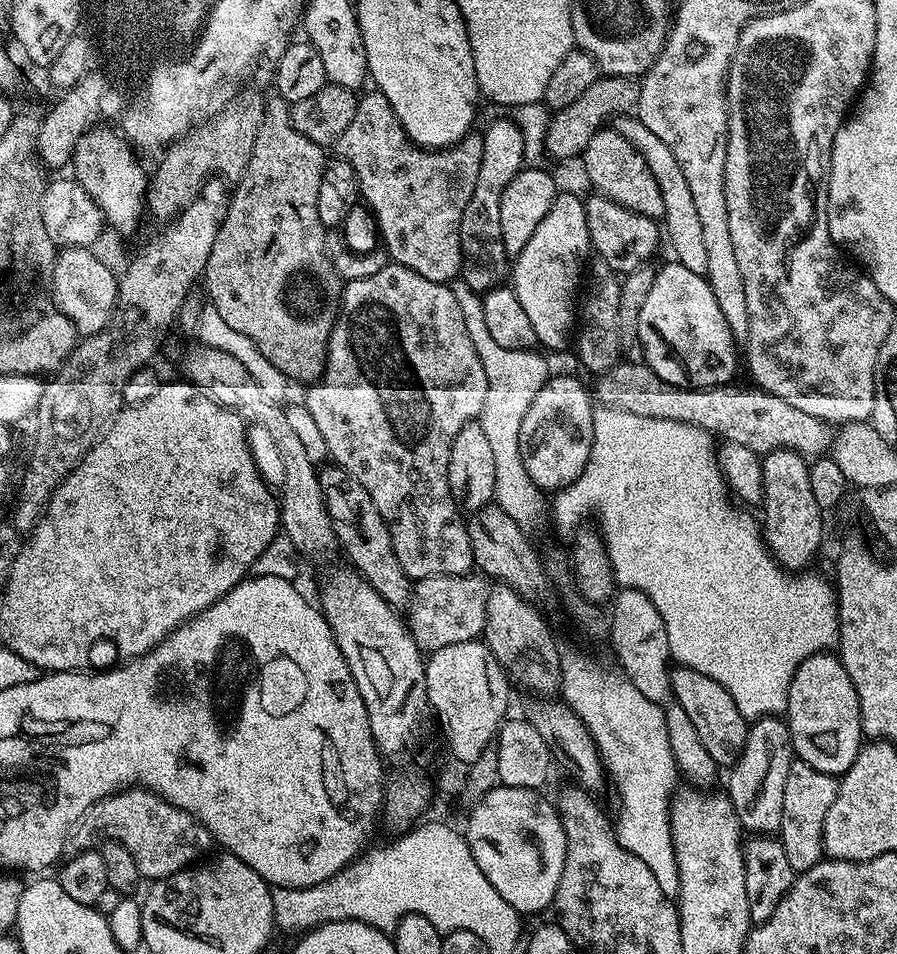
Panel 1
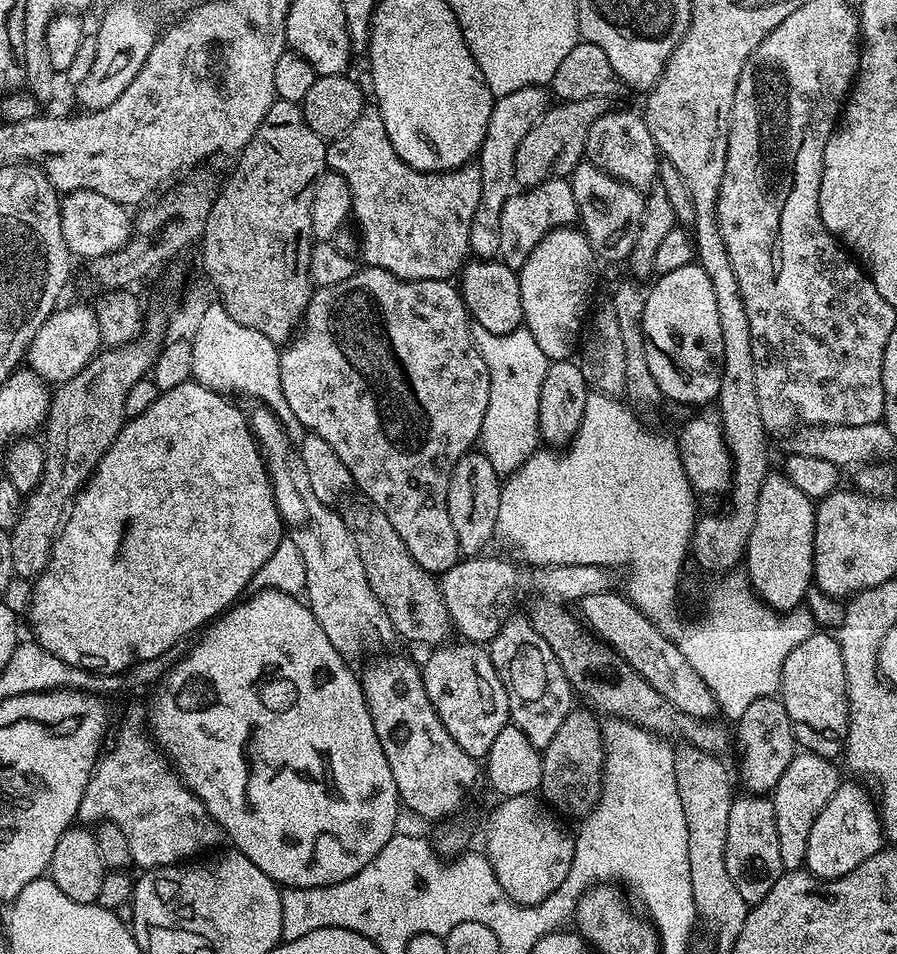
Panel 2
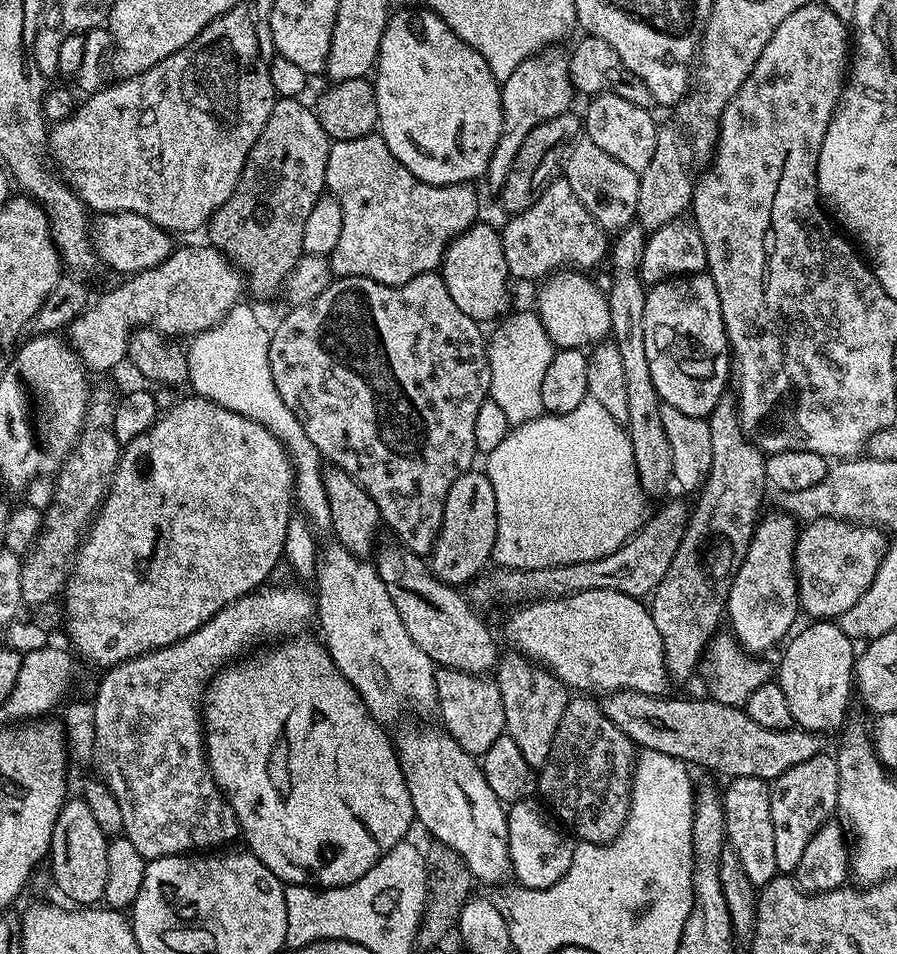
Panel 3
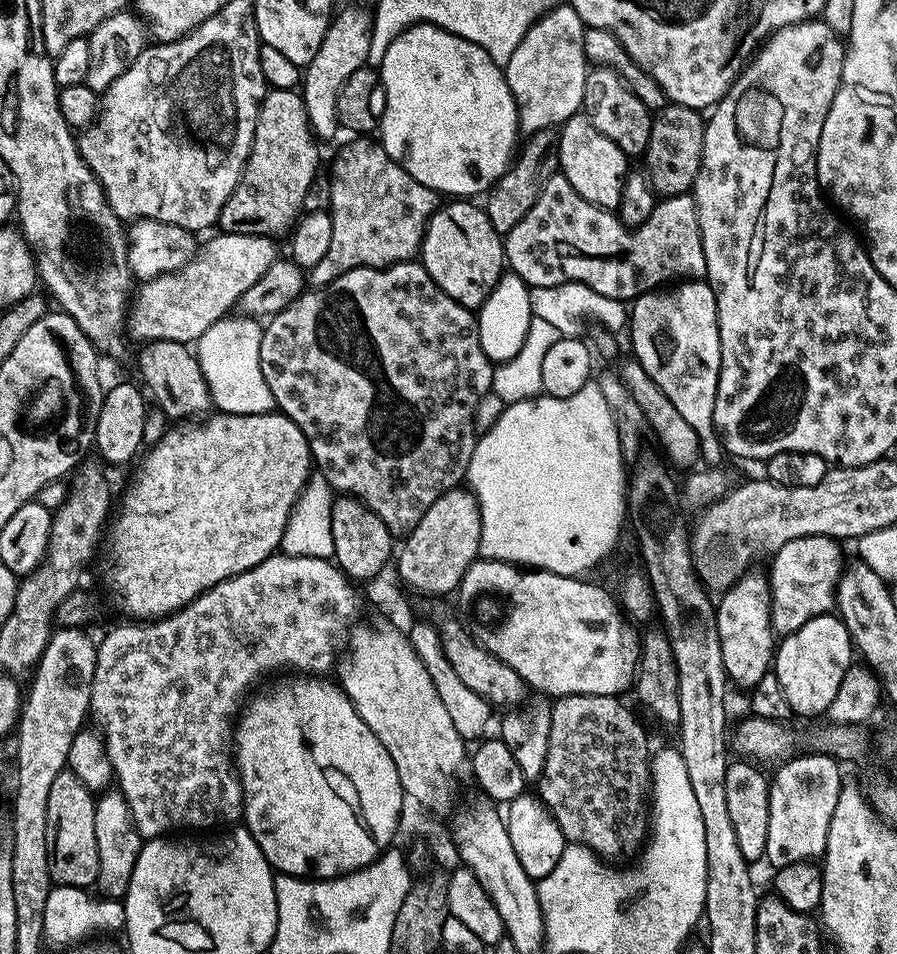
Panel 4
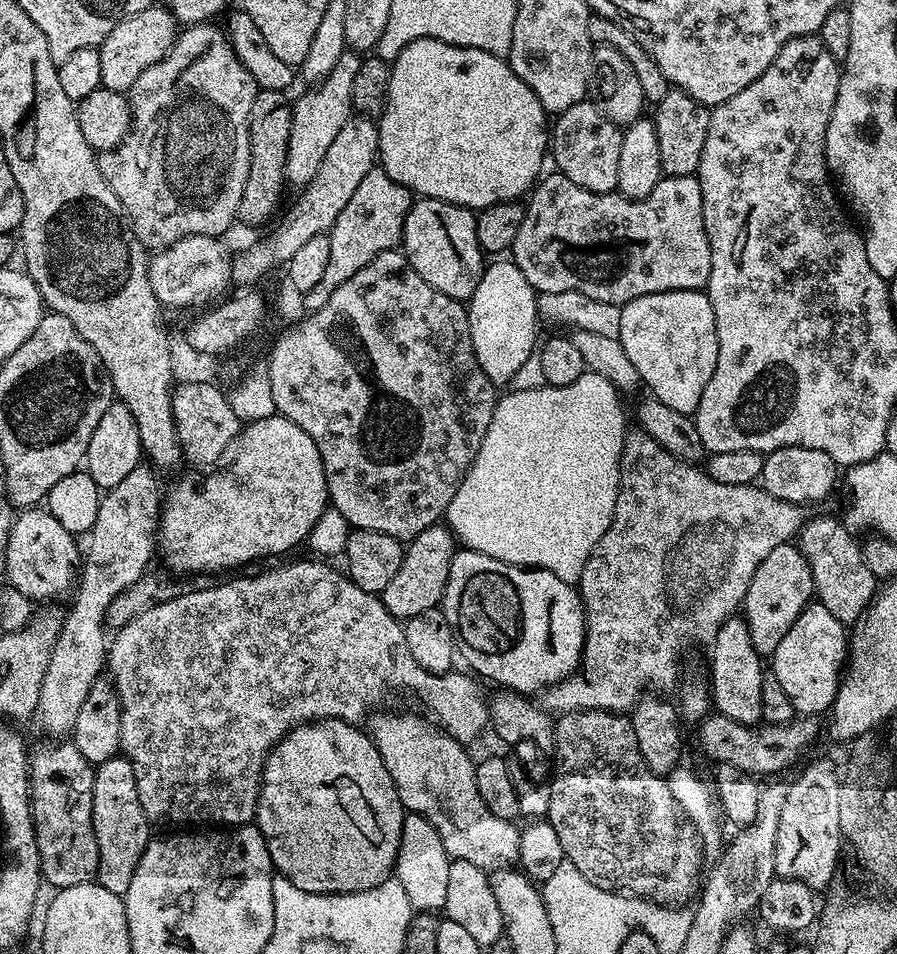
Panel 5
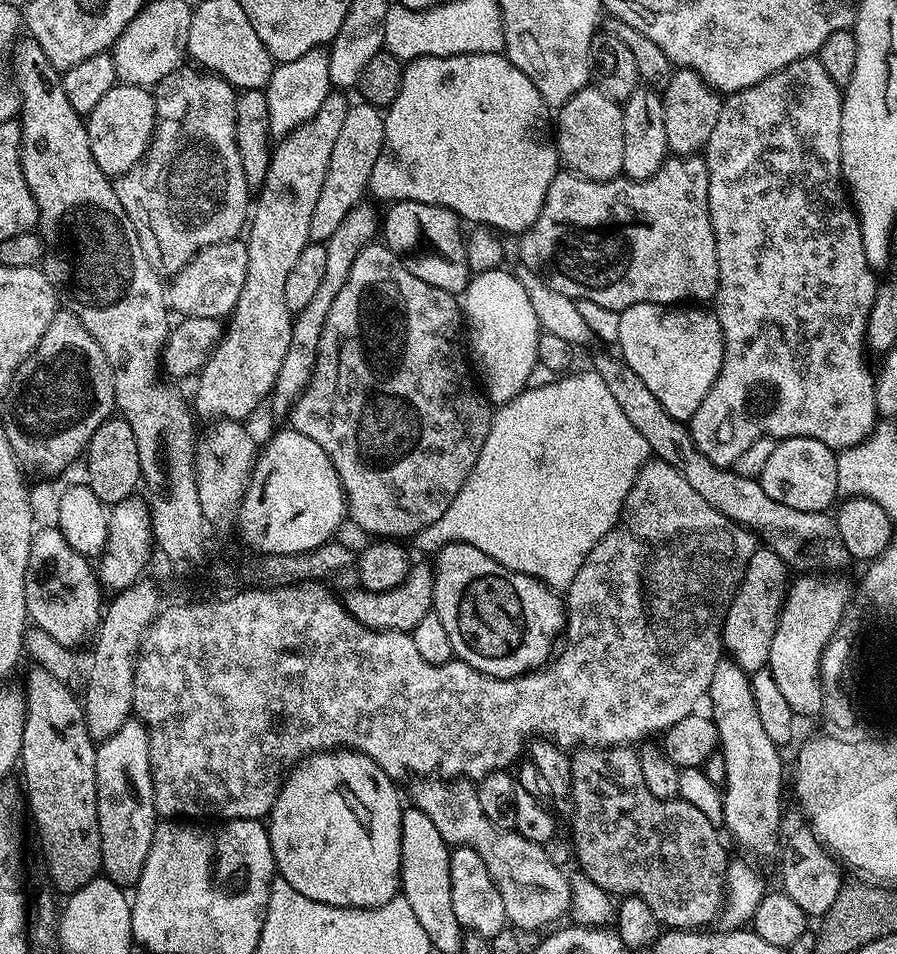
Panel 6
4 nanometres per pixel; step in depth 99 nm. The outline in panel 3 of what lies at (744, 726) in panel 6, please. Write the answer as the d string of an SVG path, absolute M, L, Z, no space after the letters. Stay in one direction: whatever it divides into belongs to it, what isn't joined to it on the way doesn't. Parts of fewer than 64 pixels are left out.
M775 511L769 516L767 513L757 523L750 550L738 574L734 574L728 595L726 620L732 623L731 635L739 640L740 647L749 654L764 654L760 652L770 651L776 643L779 645L793 631L792 623L796 616L801 615L800 595L796 585L798 521L783 511Z

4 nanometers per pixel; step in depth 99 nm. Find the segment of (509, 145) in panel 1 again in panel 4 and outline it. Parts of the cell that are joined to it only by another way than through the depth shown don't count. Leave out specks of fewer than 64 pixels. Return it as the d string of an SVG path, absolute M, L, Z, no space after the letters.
M561 2L534 21L522 42L518 42L518 50L510 54L510 62L503 65L510 94L514 94L521 133L559 129L585 107L586 78L590 71L584 49L585 27L568 3Z

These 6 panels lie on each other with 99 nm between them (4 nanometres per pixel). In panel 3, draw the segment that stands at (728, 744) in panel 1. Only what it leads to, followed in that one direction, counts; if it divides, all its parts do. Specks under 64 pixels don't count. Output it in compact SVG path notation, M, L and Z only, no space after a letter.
M586 590L585 592L575 592L569 596L554 596L551 598L541 598L535 602L525 603L508 621L504 624L504 632L508 635L508 640L513 649L524 653L529 660L536 661L537 664L554 673L557 678L563 682L569 689L588 690L584 688L593 688L594 691L600 693L612 693L618 689L632 689L640 691L642 694L663 697L669 690L670 677L666 670L666 662L664 661L664 647L662 646L662 634L658 634L658 626L654 626L654 618L652 617L649 605L643 599L635 596L627 596L618 590Z

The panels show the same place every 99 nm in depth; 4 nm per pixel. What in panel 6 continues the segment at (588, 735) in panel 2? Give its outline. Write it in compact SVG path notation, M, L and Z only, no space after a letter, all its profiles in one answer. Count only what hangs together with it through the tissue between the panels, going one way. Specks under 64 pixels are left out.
M621 746L618 748L585 748L571 753L572 769L570 770L570 778L572 779L572 794L570 797L570 809L572 808L572 844L576 847L576 860L580 863L579 871L583 875L589 876L602 891L611 894L616 898L626 896L637 896L642 898L642 902L646 902L646 906L650 906L650 910L654 910L654 918L658 918L661 925L668 930L700 930L708 924L712 919L714 921L721 915L721 909L725 902L725 872L730 861L730 854L724 849L724 844L720 841L717 825L710 822L710 818L706 818L706 814L702 814L702 810L698 810L698 806L694 806L690 802L679 798L674 800L659 800L654 798L654 794L650 794L650 790L646 790L646 778L642 778L642 766L640 765L640 757L637 749L632 746Z

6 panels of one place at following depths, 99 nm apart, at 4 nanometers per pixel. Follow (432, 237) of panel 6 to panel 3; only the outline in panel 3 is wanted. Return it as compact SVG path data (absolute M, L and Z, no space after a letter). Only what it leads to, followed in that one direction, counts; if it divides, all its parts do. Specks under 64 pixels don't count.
M477 222L452 239L444 250L442 275L446 282L446 290L450 290L450 298L454 298L462 314L470 314L470 318L477 322L485 322L484 320L492 319L495 321L509 311L508 267L502 250L500 232L492 229L490 225Z

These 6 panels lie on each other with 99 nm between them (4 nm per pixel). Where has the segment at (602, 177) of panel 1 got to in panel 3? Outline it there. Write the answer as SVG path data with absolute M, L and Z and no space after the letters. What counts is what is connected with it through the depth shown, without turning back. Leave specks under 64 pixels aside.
M602 93L587 101L588 113L582 116L582 132L590 142L606 150L610 158L622 162L629 170L642 173L654 158L654 142L658 121L651 115L649 109L634 106L634 102L626 102L626 98L618 98L618 94Z

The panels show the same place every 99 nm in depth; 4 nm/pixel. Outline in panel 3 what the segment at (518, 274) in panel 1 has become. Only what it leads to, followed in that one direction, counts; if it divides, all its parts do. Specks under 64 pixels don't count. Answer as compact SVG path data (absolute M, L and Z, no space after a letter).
M557 270L551 276L543 277L539 285L541 288L536 292L534 311L540 317L542 326L546 326L546 334L557 349L584 350L611 337L612 327L607 295L588 276L591 275L580 270Z

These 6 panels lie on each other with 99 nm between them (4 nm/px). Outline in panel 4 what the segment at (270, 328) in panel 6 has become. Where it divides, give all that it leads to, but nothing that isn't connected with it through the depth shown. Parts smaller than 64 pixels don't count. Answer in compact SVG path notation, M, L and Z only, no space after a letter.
M348 8L341 16L339 13L332 18L326 30L326 38L322 38L318 54L314 54L308 67L303 69L302 95L306 114L313 133L321 141L330 139L340 128L338 94L342 86L346 86L346 78L350 78L354 70L368 64L371 38L372 12L364 8Z

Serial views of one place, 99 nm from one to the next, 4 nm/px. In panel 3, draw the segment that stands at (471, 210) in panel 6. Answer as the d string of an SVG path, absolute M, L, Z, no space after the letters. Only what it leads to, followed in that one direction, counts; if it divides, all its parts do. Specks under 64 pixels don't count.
M426 6L393 11L382 34L382 46L374 69L378 106L378 135L390 146L390 154L427 184L467 184L476 182L488 170L490 154L502 134L501 81L490 74L486 58L474 50L438 14Z

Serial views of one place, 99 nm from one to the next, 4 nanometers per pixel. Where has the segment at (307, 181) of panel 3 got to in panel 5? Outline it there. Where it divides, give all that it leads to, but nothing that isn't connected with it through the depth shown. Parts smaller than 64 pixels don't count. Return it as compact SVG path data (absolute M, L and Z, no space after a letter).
M257 91L254 110L250 110L250 174L246 174L246 190L238 213L248 224L264 224L276 212L286 189L286 154L290 142L292 104L284 92Z

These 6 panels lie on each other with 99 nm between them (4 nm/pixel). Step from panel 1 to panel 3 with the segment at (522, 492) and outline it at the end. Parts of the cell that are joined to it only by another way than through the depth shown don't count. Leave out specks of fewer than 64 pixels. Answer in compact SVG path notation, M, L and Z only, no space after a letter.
M535 311L514 312L505 315L495 325L497 328L493 330L492 336L490 332L486 340L490 366L490 400L500 407L501 414L512 426L525 424L527 420L537 420L544 412L542 377L550 366L554 351L552 339L546 334L546 326L542 326Z

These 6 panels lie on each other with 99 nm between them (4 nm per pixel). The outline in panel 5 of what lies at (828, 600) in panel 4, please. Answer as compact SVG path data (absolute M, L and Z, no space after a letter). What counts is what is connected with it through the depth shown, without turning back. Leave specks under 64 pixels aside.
M792 542L774 546L762 566L754 570L754 578L750 578L742 605L742 619L748 624L754 650L761 658L771 657L778 642L786 638L786 630L794 626L798 614L802 614L802 610L813 600L812 571L799 547Z

